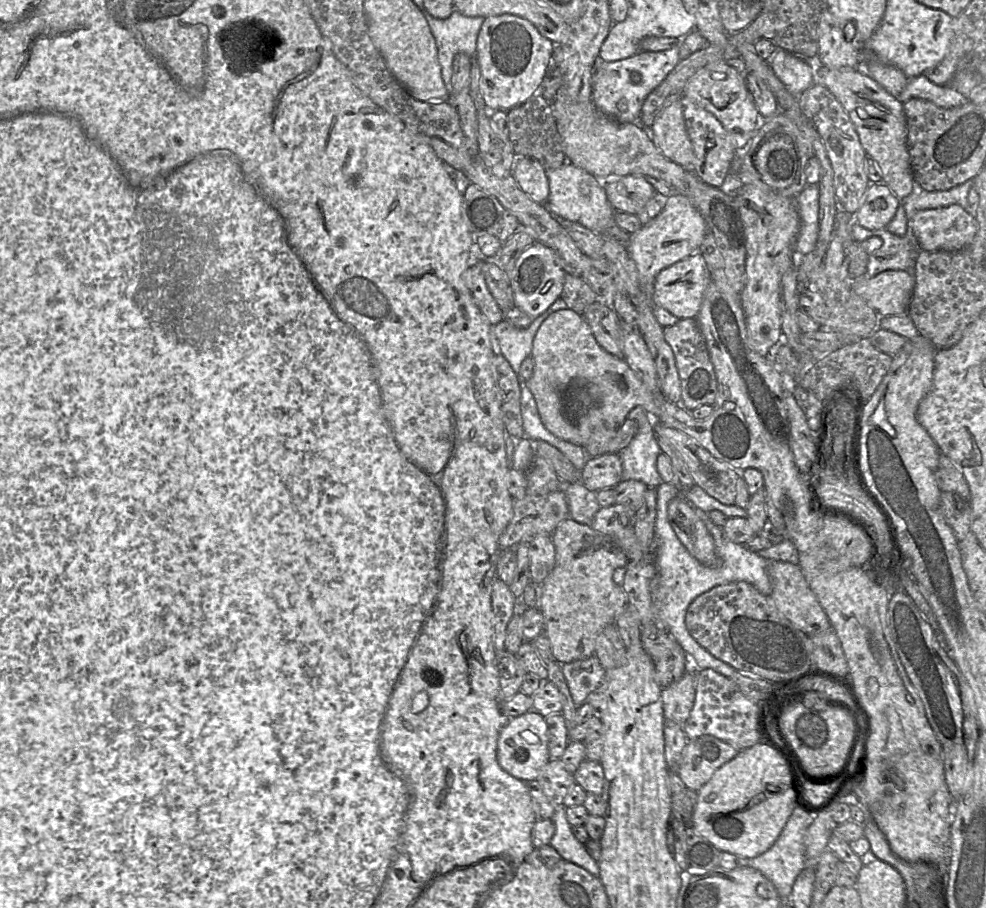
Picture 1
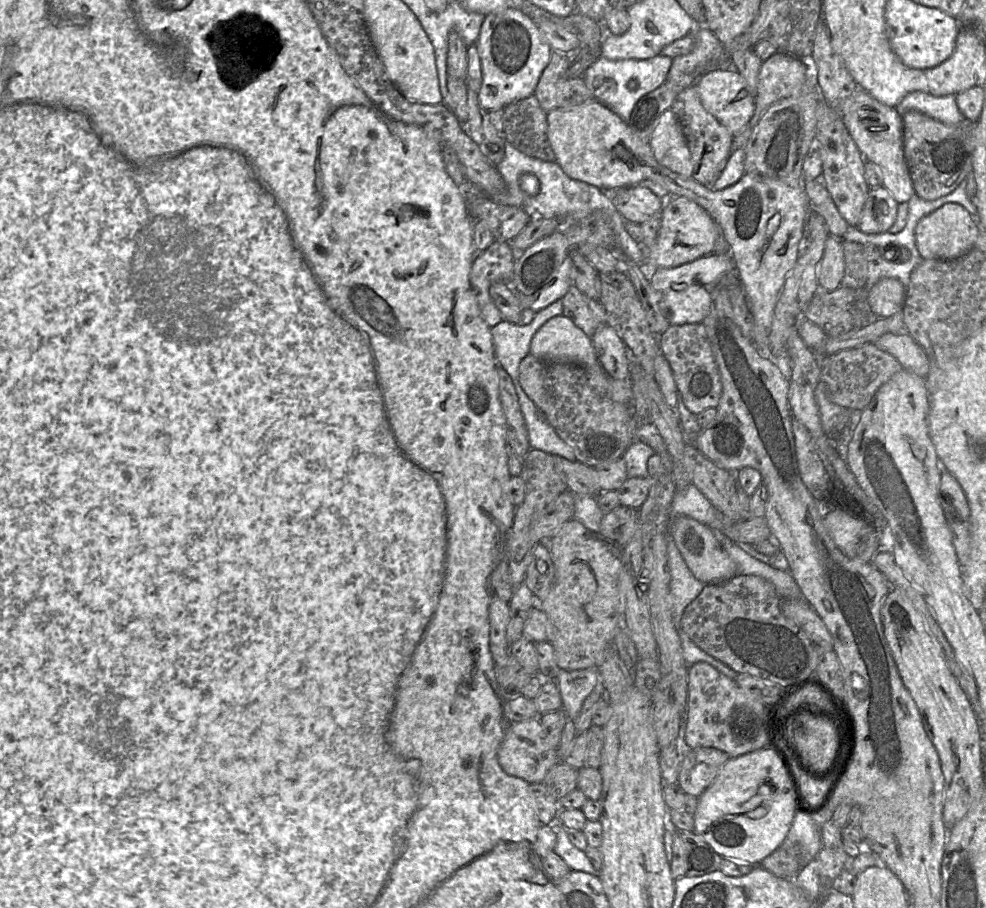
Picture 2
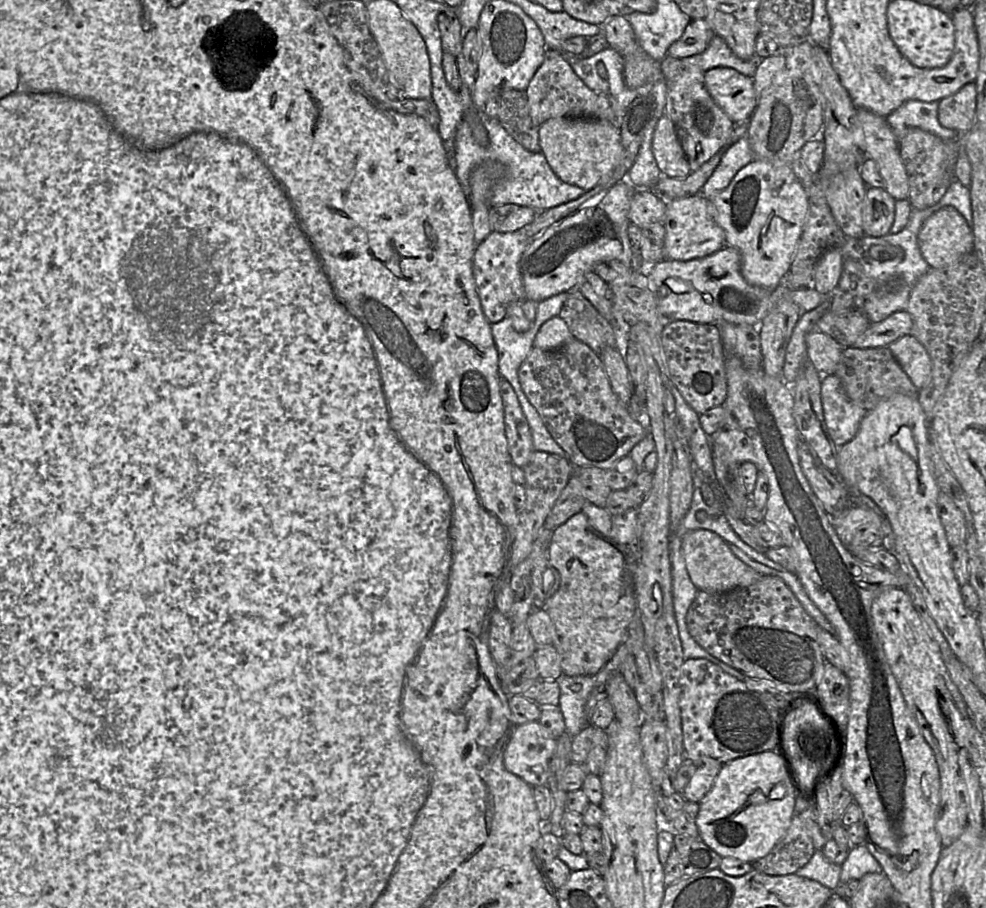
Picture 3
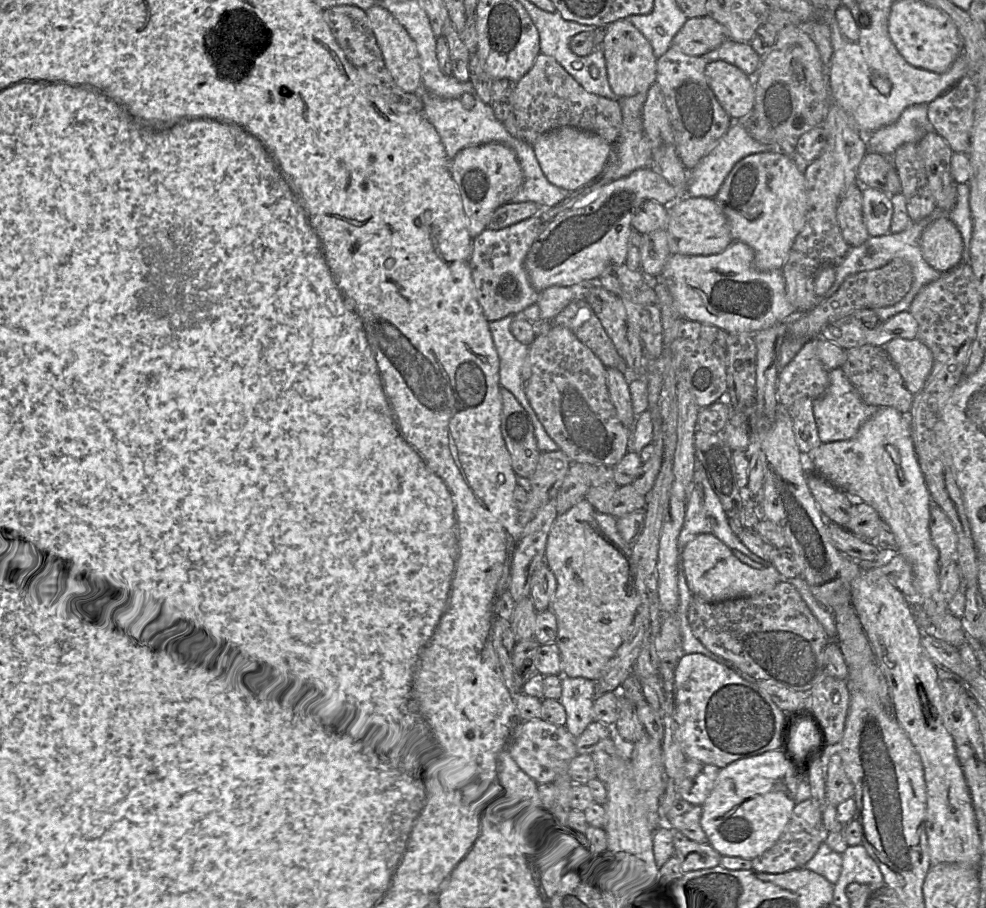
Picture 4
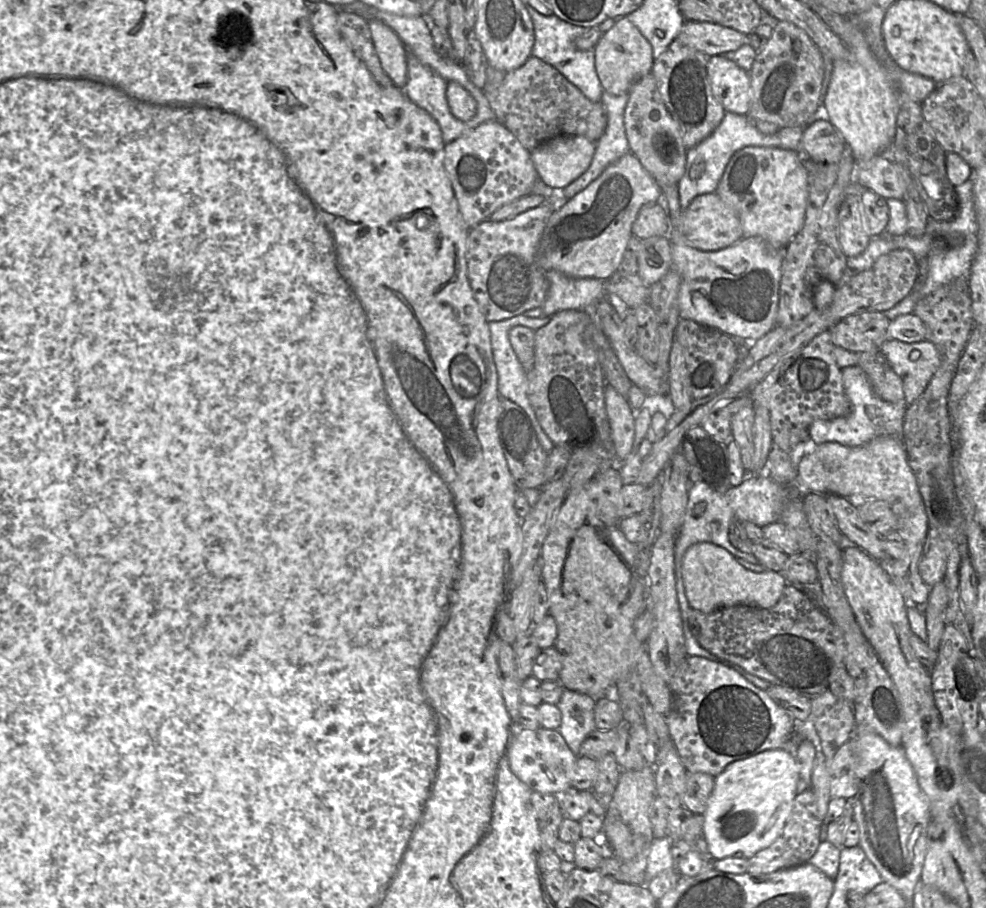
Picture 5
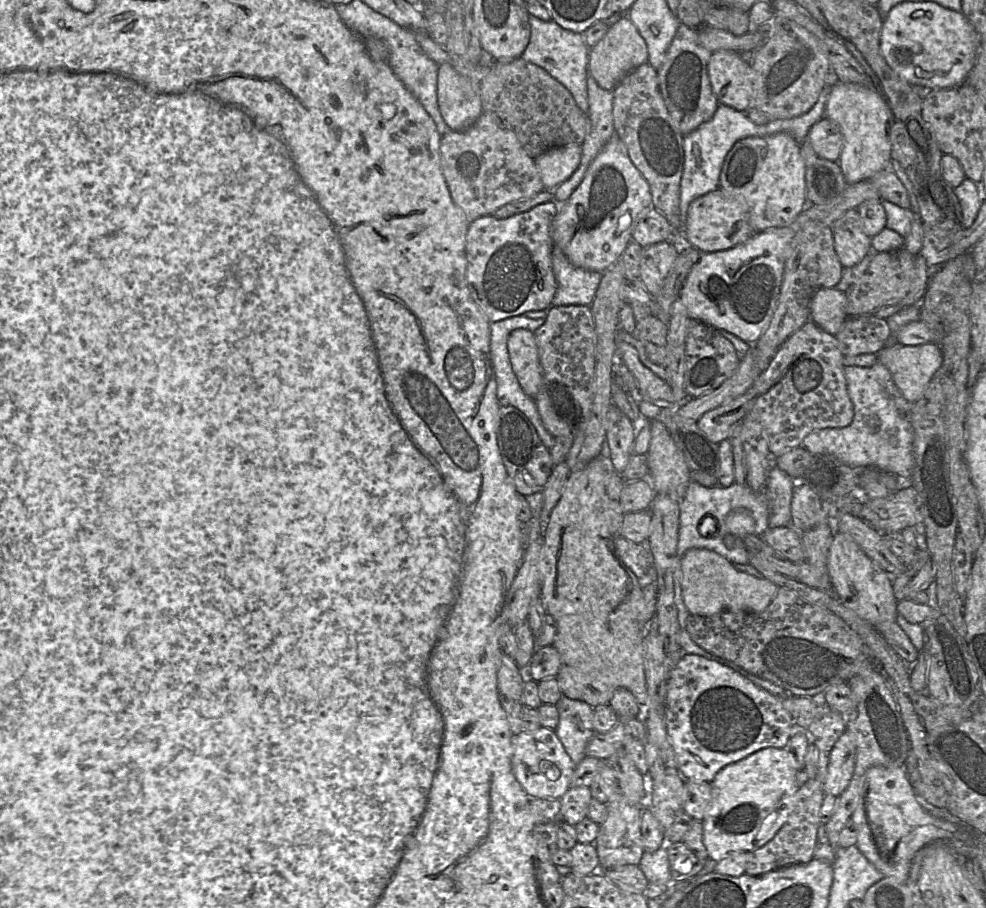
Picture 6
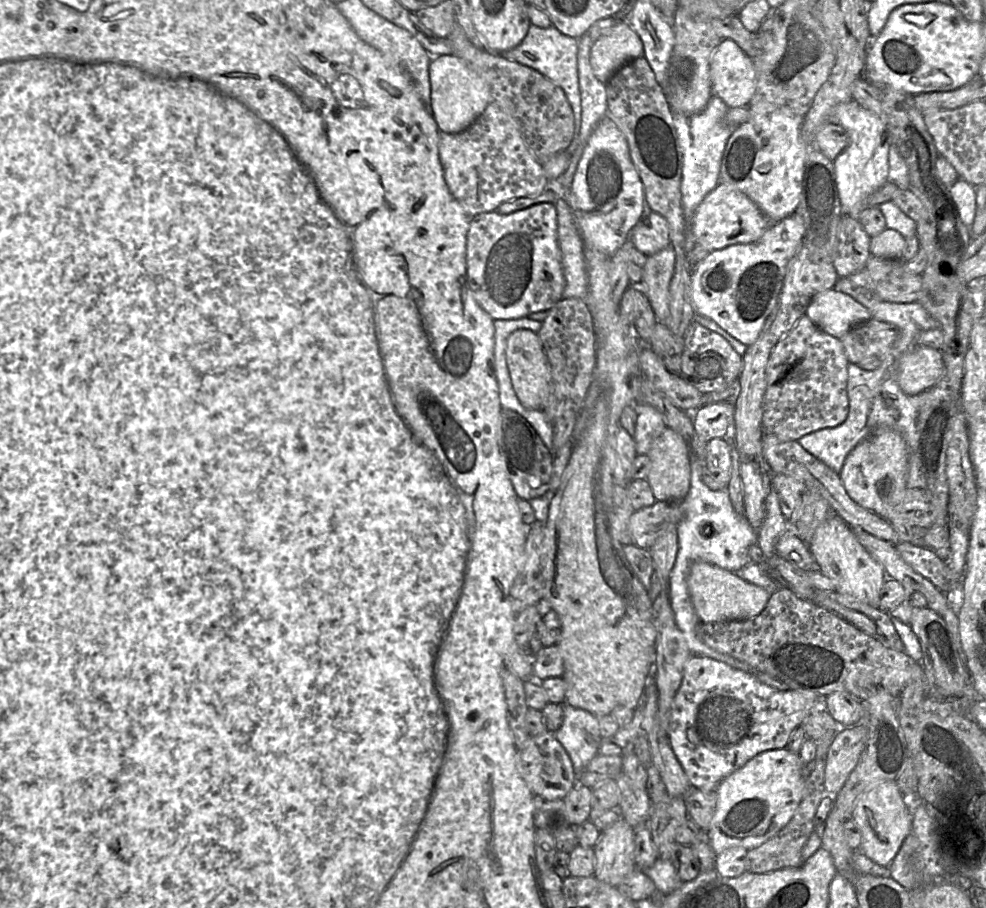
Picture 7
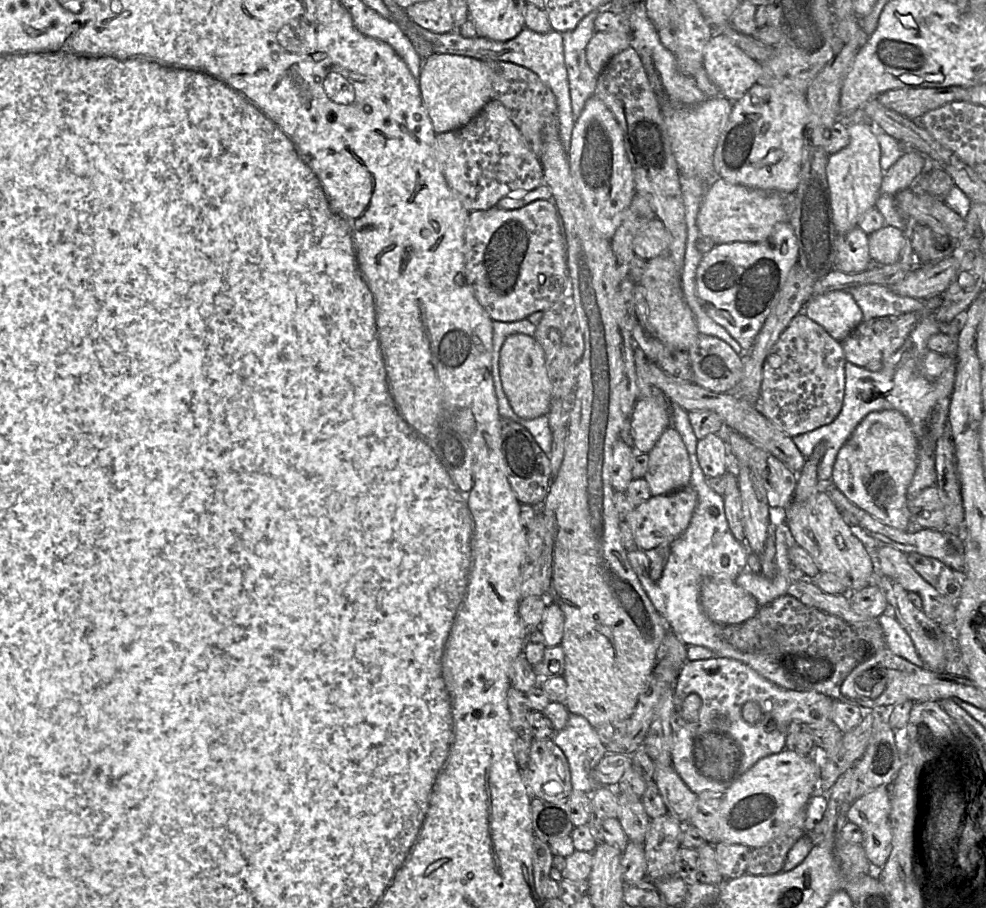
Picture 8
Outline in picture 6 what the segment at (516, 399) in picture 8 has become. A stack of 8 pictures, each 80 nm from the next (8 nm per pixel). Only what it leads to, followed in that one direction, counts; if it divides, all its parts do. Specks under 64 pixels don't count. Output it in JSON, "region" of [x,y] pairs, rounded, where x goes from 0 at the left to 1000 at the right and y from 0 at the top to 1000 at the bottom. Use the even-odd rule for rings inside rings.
{"region":[[[524,361],[516,368],[514,381],[519,406],[528,427],[542,438],[551,420],[551,405],[542,367],[532,361]]]}

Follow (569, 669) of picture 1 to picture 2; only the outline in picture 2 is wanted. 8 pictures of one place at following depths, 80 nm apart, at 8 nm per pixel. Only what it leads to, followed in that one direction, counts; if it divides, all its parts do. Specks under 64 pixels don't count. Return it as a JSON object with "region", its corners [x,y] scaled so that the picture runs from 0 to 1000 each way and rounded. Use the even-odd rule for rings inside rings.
{"region":[[[605,736],[575,739],[567,737],[563,750],[570,769],[570,783],[581,793],[587,787],[592,772],[609,751]]]}

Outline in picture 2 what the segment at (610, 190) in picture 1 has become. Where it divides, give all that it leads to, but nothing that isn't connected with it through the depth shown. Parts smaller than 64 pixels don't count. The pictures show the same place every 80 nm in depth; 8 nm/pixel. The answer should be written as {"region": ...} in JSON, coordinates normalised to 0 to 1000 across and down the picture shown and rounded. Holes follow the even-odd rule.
{"region":[[[648,203],[624,209],[621,221],[633,243],[648,248],[672,230],[669,218]]]}

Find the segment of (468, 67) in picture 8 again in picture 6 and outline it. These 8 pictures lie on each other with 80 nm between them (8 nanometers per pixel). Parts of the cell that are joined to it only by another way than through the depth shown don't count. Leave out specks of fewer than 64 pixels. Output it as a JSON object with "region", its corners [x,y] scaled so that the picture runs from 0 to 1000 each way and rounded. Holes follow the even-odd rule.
{"region":[[[457,69],[444,72],[443,112],[449,132],[459,144],[474,142],[490,124],[489,111],[477,88],[465,80]]]}

